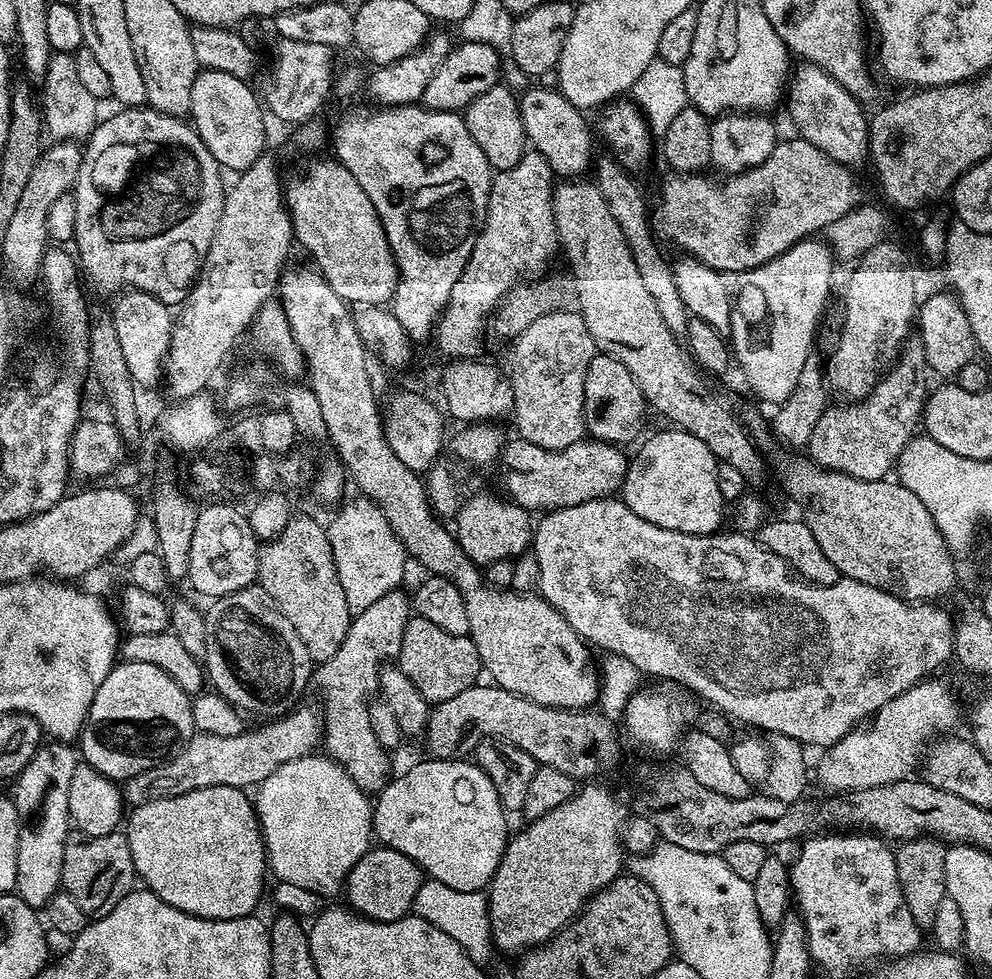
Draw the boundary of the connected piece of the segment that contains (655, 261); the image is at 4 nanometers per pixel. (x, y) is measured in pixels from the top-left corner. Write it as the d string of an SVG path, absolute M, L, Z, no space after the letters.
M607 154L595 161L594 182L606 198L606 206L610 206L610 214L614 214L614 222L622 226L622 234L626 234L626 242L630 246L630 254L634 258L634 266L646 286L646 290L654 297L658 306L658 314L662 314L662 322L670 326L670 330L678 338L687 337L690 313L682 302L682 294L678 294L678 286L674 282L674 274L670 267L670 260L664 257L661 241L658 239L650 219L650 204L644 201L644 192L636 185L631 171L612 154Z

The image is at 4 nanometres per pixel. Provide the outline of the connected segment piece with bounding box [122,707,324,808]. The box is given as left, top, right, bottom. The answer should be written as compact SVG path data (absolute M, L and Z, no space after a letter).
M300 708L273 719L265 728L245 730L224 738L222 734L196 732L185 748L165 764L146 770L123 781L123 802L137 808L147 800L174 798L190 794L190 790L202 790L206 786L230 786L251 789L273 774L284 763L303 756L311 756L321 747L324 721L321 713L312 708Z

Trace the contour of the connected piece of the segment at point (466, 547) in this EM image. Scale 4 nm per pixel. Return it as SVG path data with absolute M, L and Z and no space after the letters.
M480 492L477 496L469 495L454 519L456 541L460 543L460 549L464 551L466 558L473 560L477 566L519 558L529 551L534 540L533 517L513 500L500 496L495 496L492 492Z

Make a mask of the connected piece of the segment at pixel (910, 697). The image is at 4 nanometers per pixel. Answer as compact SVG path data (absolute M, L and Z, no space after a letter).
M925 678L898 698L886 702L886 706L879 708L876 715L867 721L866 726L853 728L850 734L846 734L846 738L823 749L819 753L820 761L817 764L815 761L814 764L815 779L817 776L829 788L827 791L832 794L857 792L909 779L915 773L912 771L920 764L920 755L923 752L925 755L926 749L937 738L951 733L948 731L960 720L960 704L956 701L955 694L942 681L932 679L936 678Z

